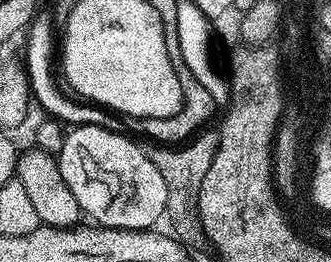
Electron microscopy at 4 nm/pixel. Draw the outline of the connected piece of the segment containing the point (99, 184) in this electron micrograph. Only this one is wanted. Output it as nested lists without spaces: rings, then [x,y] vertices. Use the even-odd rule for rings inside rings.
[[[100,125],[71,127],[63,138],[63,149],[56,155],[58,169],[64,174],[64,182],[68,182],[68,190],[76,194],[83,213],[95,225],[150,230],[167,211],[168,190],[160,170],[128,137]]]

